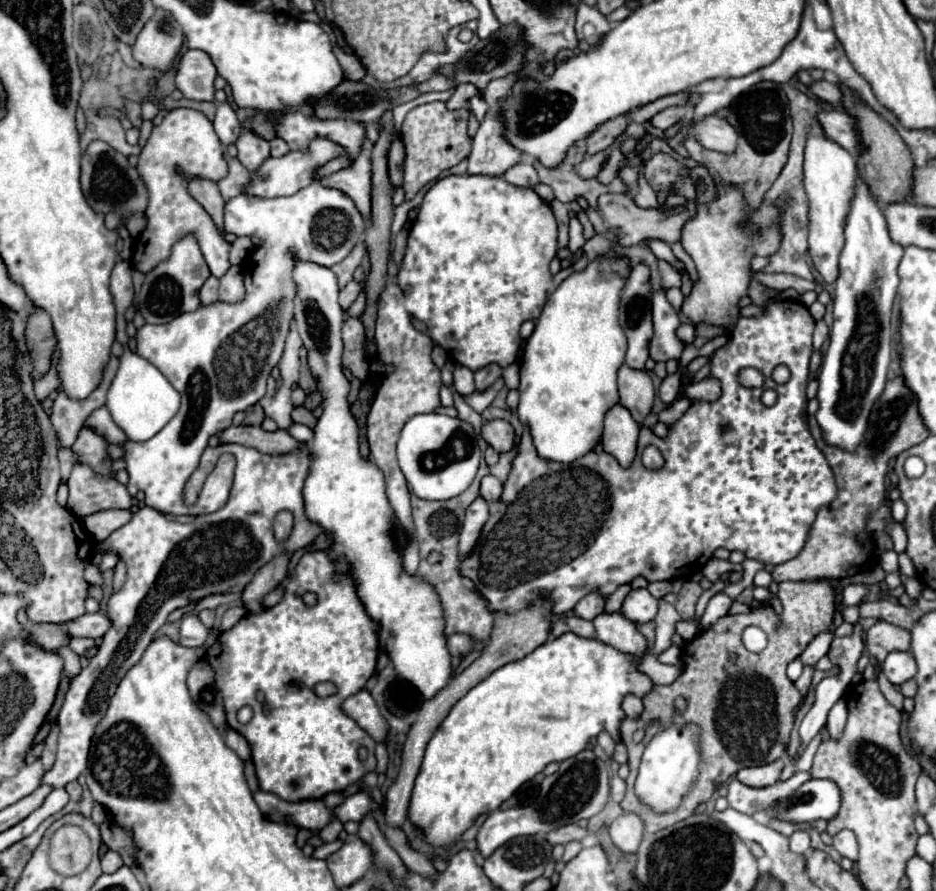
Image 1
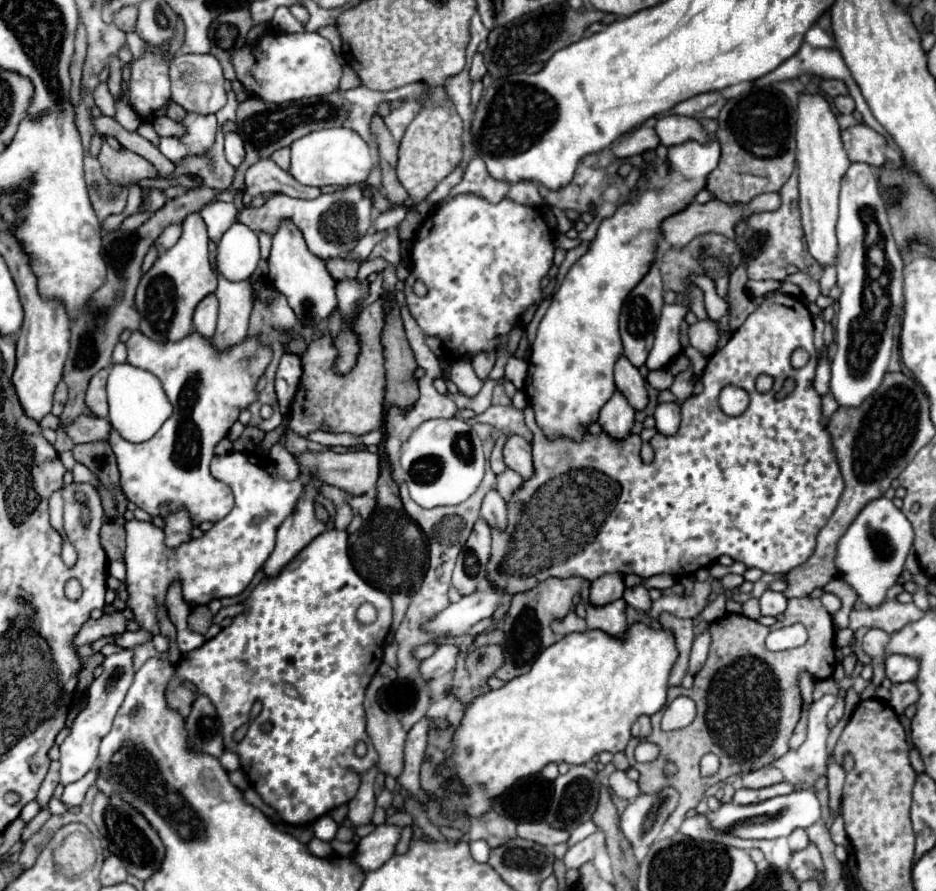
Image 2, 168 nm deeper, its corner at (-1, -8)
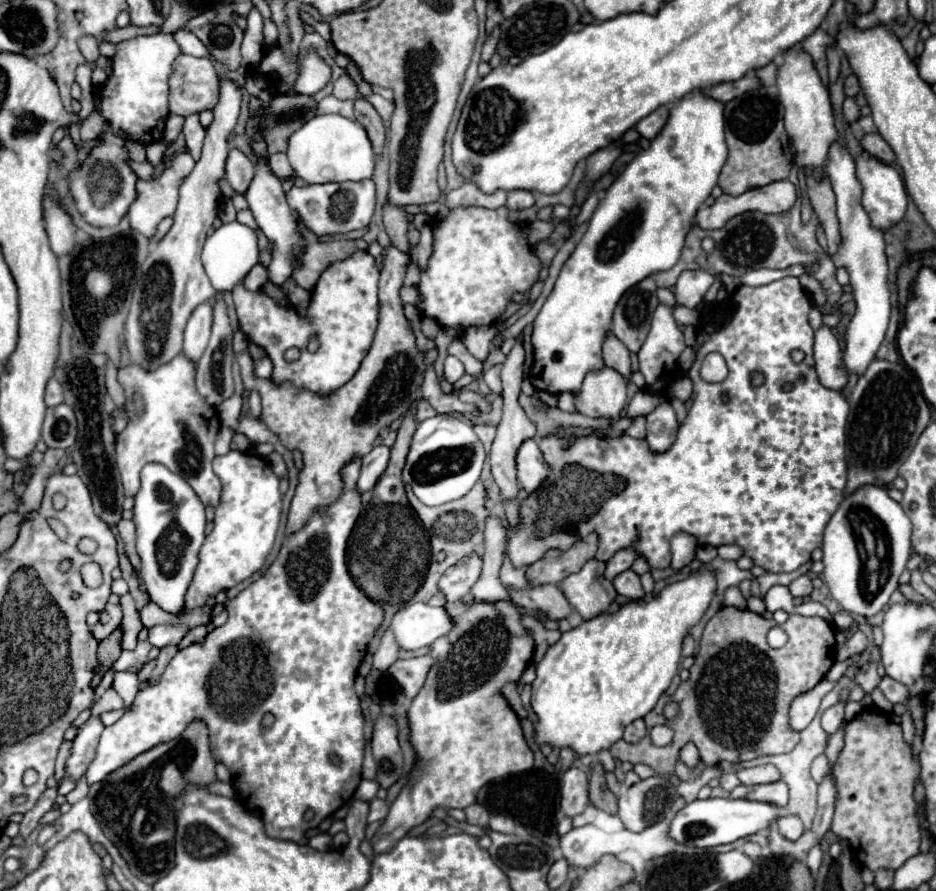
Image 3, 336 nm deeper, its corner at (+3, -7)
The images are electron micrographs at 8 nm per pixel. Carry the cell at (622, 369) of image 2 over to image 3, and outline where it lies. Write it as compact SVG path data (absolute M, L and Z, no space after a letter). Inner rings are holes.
M609 334L605 344L603 344L603 360L605 360L605 366L615 368L627 382L631 380L629 350L613 334Z

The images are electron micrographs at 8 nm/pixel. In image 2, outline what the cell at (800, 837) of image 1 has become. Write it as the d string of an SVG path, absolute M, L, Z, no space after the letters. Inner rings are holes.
M795 829L791 835L789 835L789 847L793 851L799 851L799 849L805 849L809 845L809 839L807 839L807 831L805 829Z

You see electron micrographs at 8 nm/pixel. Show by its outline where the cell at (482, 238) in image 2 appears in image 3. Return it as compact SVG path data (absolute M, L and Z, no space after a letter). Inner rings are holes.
M459 206L449 210L449 214L441 220L433 220L433 254L417 284L421 300L415 304L415 308L421 312L421 316L435 318L441 326L457 328L461 332L469 326L491 326L505 312L513 294L527 292L537 282L541 264L531 250L527 224L513 222L509 218L509 212L511 210L507 206L497 210Z

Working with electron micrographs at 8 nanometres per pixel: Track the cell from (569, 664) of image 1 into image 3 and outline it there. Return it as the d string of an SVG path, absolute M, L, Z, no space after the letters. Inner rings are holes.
M697 572L683 582L669 584L659 596L653 596L647 602L627 602L615 614L591 618L581 626L561 634L561 638L549 646L547 654L537 664L537 676L531 684L531 710L537 716L533 722L535 744L539 748L571 748L577 756L585 756L609 750L617 740L621 740L625 726L649 714L659 696L671 684L671 678L679 670L683 638L687 630L701 620L713 594L715 574Z

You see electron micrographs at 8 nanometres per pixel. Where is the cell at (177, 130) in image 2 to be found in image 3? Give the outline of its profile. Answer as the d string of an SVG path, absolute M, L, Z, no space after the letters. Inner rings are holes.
M197 114L185 118L185 124L183 124L183 136L185 136L187 148L193 152L193 158L199 160L199 156L201 156L201 146L203 146L203 138L205 138L205 130L201 128Z

